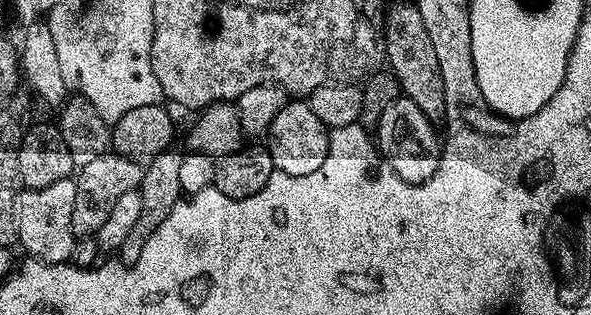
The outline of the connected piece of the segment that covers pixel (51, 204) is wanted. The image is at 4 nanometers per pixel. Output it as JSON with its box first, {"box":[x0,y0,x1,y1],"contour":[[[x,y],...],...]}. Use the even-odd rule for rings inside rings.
{"box":[16,178,78,263],"contour":[[[75,178],[54,181],[54,185],[46,185],[42,189],[33,187],[21,190],[16,197],[16,237],[19,246],[28,250],[27,254],[34,259],[40,259],[43,263],[66,263],[72,258],[72,250],[78,236],[71,225],[75,199]]]}

